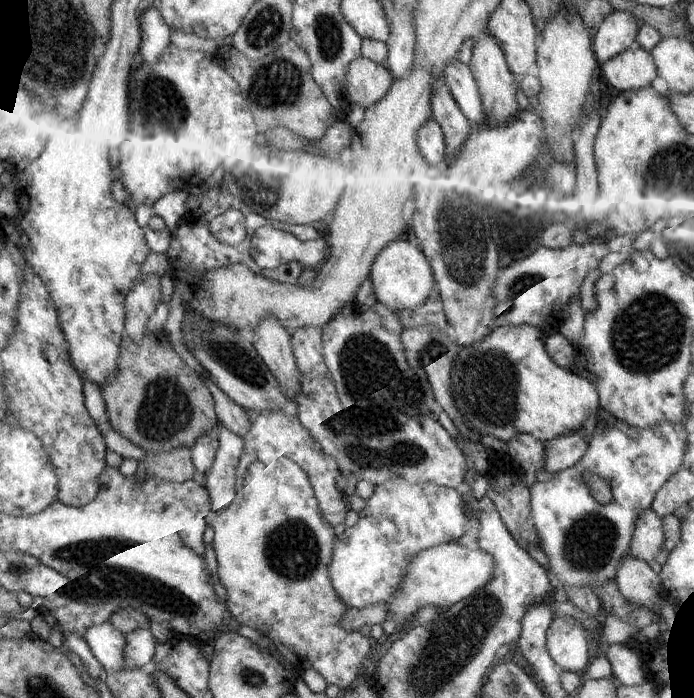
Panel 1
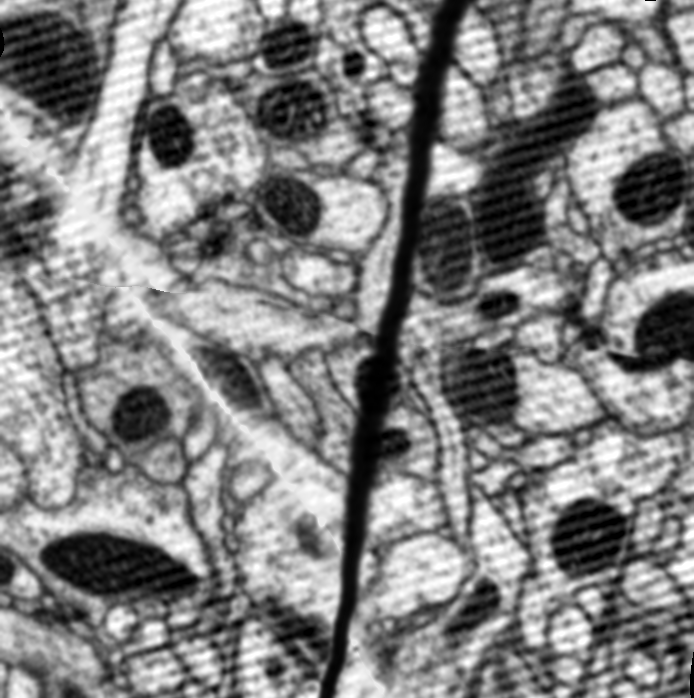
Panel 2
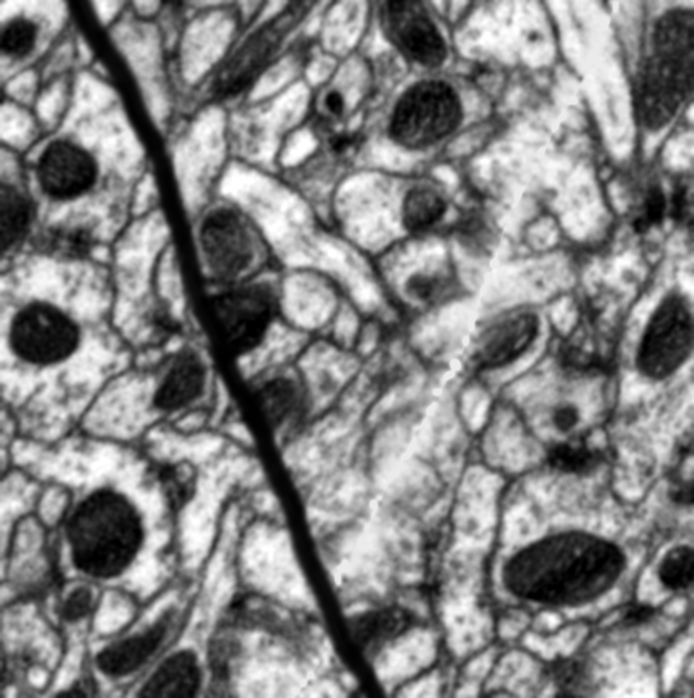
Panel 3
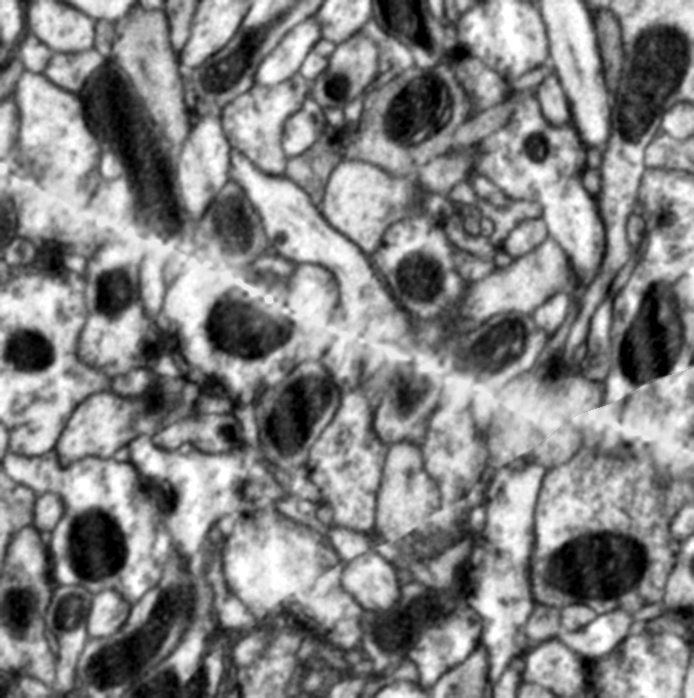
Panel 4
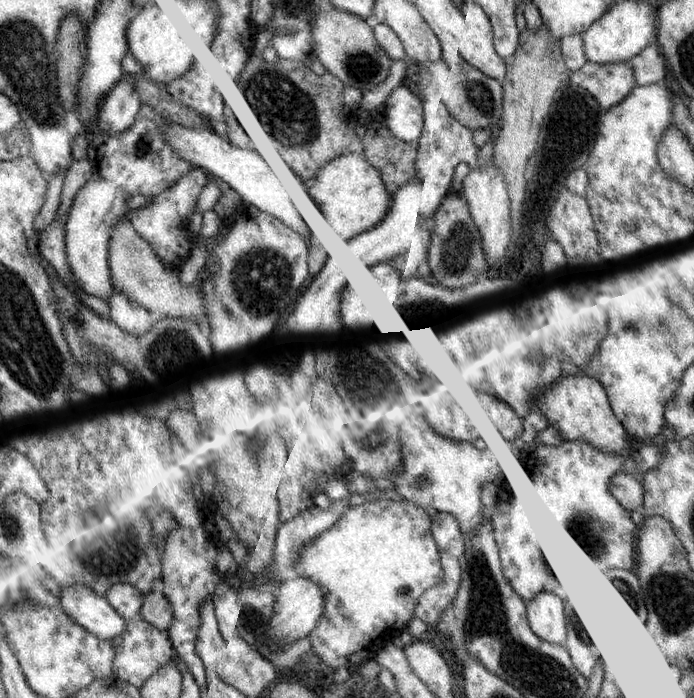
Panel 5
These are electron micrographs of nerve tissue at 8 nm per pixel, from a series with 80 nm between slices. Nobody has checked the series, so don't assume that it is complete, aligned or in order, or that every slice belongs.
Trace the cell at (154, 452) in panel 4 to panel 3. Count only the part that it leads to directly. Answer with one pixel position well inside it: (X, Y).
(224, 469)

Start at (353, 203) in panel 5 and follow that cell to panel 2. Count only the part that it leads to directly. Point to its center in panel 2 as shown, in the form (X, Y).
(339, 213)

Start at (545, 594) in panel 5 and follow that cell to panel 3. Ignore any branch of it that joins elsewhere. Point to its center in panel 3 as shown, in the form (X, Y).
(117, 611)

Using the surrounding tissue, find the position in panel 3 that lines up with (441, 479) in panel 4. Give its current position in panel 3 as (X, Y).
(433, 465)

